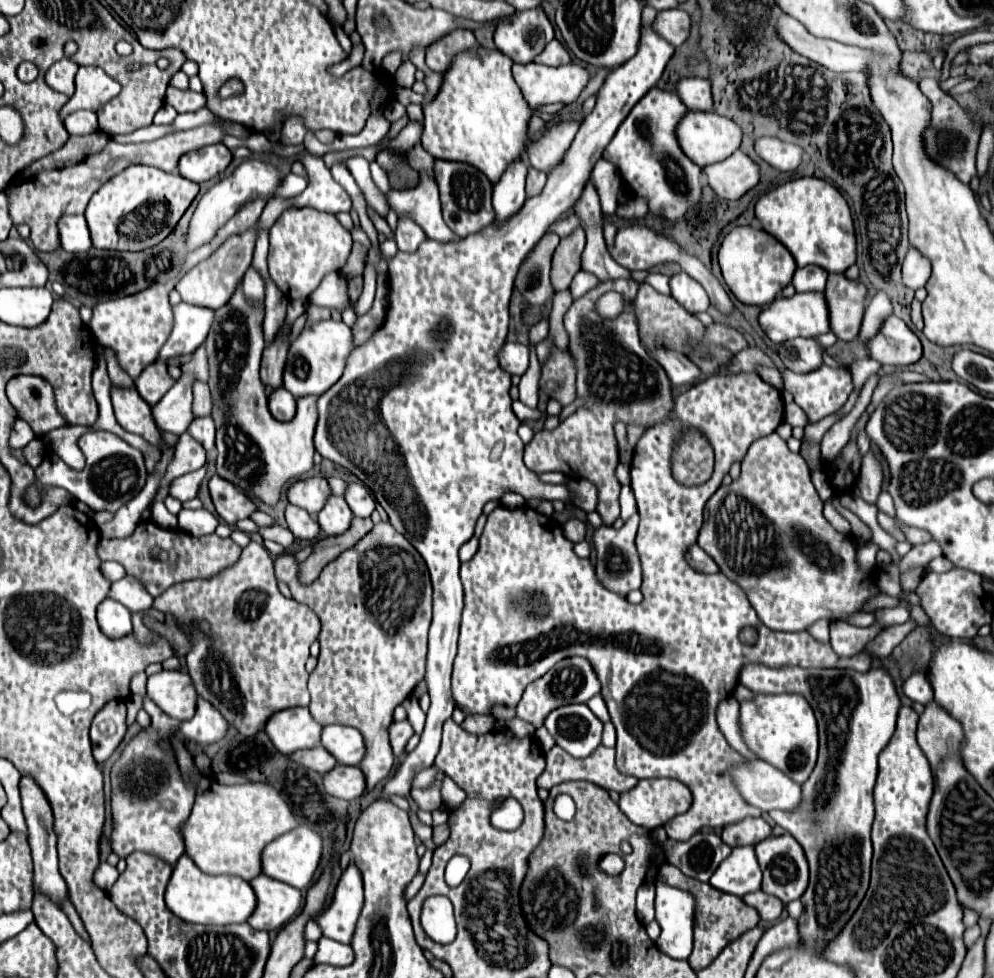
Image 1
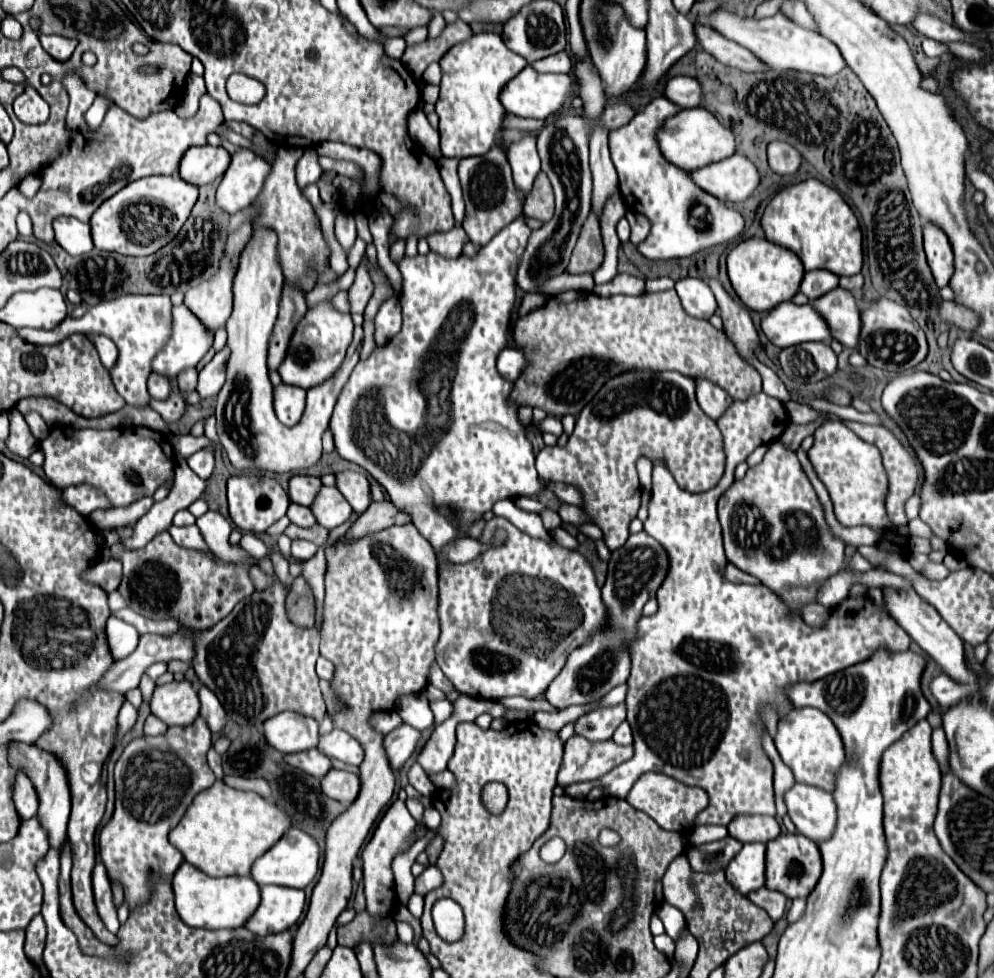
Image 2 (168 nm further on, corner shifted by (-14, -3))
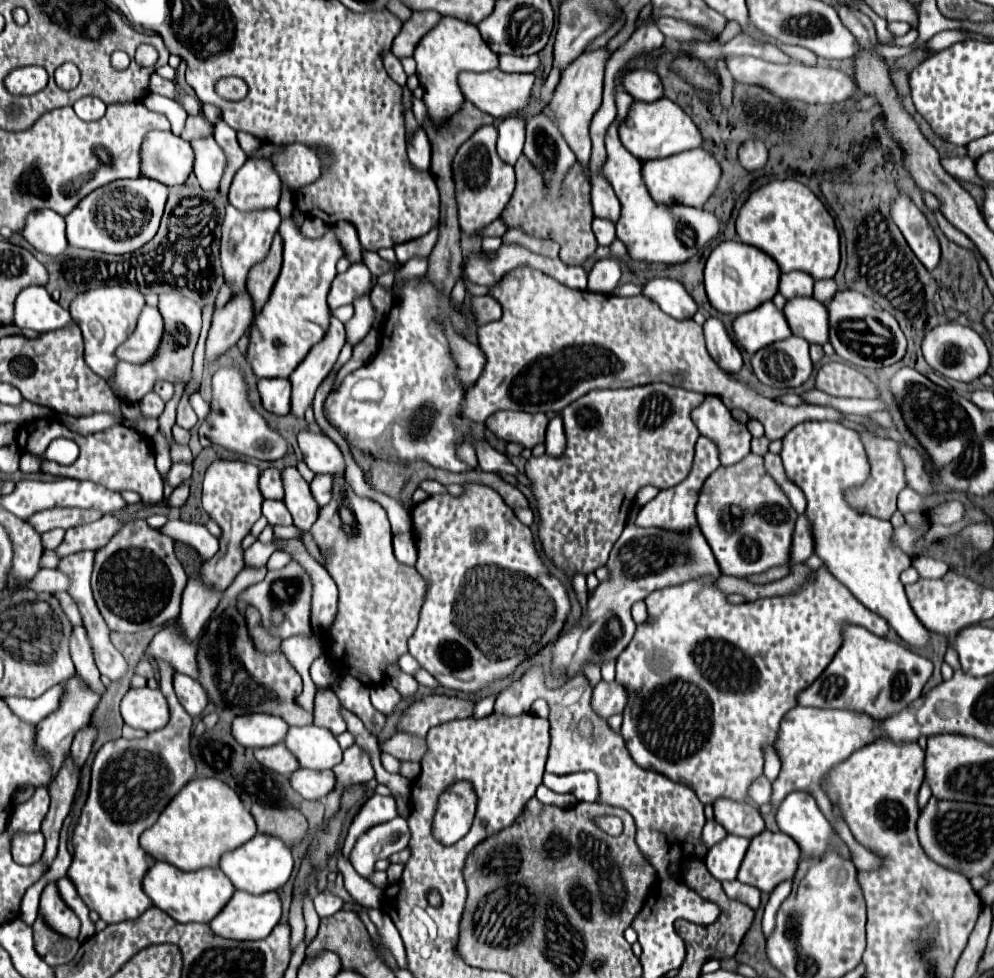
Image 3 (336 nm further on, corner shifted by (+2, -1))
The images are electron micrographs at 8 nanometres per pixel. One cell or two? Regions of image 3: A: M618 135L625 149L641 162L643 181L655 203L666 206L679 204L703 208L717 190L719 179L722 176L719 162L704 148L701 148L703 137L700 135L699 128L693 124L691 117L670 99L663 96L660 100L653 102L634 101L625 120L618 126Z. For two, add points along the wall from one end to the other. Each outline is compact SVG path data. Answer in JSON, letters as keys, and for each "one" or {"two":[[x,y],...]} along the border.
{"A":{"two":[[700,148],[696,147],[686,151],[675,152],[670,156],[640,161]]}}

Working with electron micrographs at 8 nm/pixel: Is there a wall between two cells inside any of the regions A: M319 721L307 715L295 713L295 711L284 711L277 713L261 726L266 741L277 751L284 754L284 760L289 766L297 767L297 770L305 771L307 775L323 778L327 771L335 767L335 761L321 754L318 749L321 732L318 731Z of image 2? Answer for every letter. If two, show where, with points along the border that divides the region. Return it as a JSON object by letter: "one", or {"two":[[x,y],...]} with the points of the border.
{"A":{"two":[[317,748],[308,748],[299,752],[284,754]]}}

